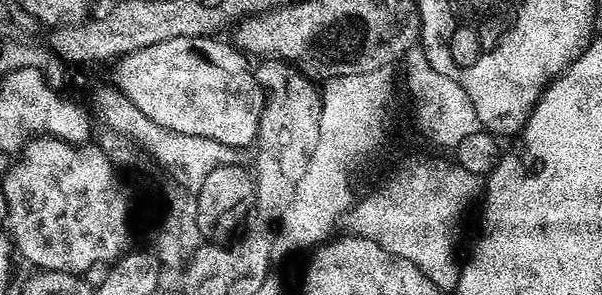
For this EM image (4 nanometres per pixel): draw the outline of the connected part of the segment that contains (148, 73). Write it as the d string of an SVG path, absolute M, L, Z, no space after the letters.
M200 36L198 38L178 38L177 40L169 40L162 42L156 46L150 46L144 50L136 50L134 54L126 55L118 59L115 70L114 85L123 91L125 96L129 98L145 114L150 120L159 124L161 128L172 130L173 133L183 133L185 136L203 136L209 137L210 140L220 141L221 144L229 145L234 148L241 148L256 141L259 136L259 121L263 115L263 90L259 87L259 81L255 78L255 71L249 65L248 59L234 45L226 46L223 42L218 42L215 36Z

